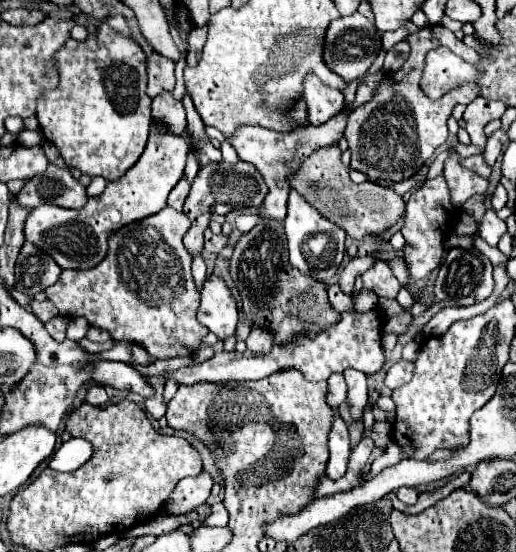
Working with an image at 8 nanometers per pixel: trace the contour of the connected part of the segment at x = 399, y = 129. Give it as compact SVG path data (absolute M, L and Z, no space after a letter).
M425 26L423 30L409 34L407 42L411 46L407 62L397 72L387 74L387 82L383 82L379 98L375 98L375 102L367 102L367 106L359 106L359 110L353 110L347 122L345 138L351 148L351 168L367 174L369 180L401 182L411 178L433 156L435 148L447 140L447 120L455 104L469 104L481 92L477 84L465 82L455 90L449 90L439 100L431 100L419 84L423 76L425 54L431 48L447 46L471 64L477 64L481 58L473 48L465 46L451 30L443 26Z

